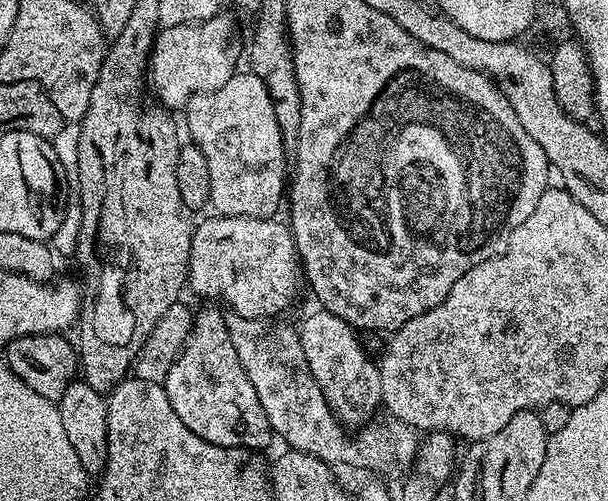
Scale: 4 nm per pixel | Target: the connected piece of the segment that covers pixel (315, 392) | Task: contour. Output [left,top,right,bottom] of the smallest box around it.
[224,311,418,468]

